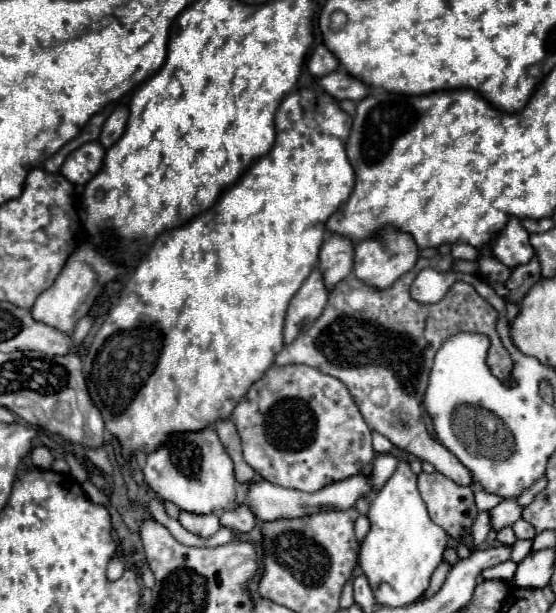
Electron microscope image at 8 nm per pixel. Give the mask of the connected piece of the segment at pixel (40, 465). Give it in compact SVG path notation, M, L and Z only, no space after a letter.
M35 447L35 449L31 451L31 461L33 461L33 465L35 465L37 469L49 471L51 465L53 465L53 455L51 455L51 451L49 451L47 447Z

